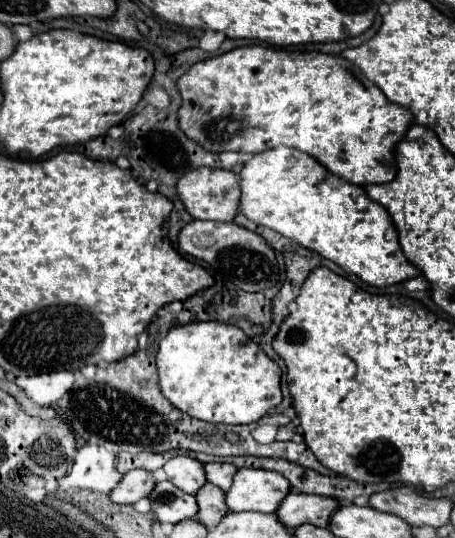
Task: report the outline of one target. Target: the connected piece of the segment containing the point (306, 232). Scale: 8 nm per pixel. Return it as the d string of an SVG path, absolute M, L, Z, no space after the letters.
M280 145L254 155L240 173L240 191L240 211L250 221L320 253L368 285L386 287L420 275L404 257L388 211L368 199L364 187L332 175L308 153Z

